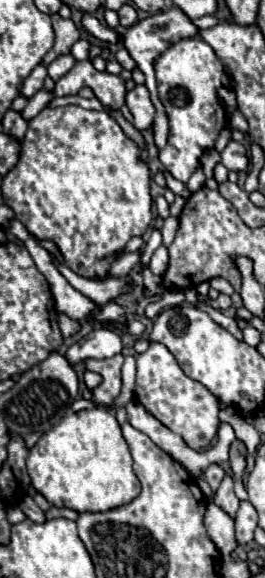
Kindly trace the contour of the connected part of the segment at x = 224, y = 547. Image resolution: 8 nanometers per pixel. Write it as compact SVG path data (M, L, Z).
M208 503L204 523L206 523L206 531L208 531L210 539L214 539L214 545L218 547L218 551L222 551L222 555L232 555L234 549L238 547L234 519L228 517L218 505Z

